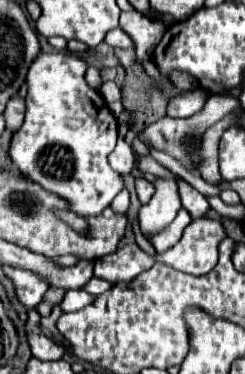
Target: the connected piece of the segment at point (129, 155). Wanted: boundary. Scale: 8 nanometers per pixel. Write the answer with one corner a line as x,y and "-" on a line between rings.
120,134
120,136
122,136
122,138
118,138
118,144
116,144
114,152
110,154
108,162
110,162
110,166
112,166
118,174
124,176
124,174
130,174
130,172
132,172
134,162
136,162
136,156
134,156
132,148
126,144
124,134

